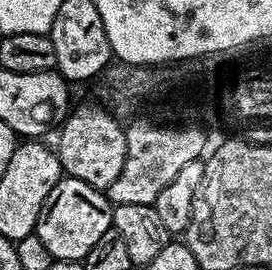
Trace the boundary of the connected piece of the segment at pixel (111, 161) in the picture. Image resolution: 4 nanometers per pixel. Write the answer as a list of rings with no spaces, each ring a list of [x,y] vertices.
[[[81,105],[68,114],[60,126],[59,145],[55,147],[64,174],[85,181],[94,188],[105,191],[120,176],[125,161],[126,130],[105,111],[91,105]]]

